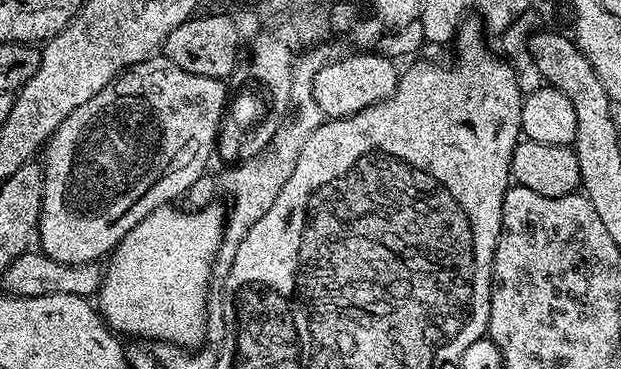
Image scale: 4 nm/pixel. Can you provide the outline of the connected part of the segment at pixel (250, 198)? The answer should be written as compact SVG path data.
M294 84L292 104L297 109L293 122L278 135L273 141L273 146L266 151L262 157L253 157L250 161L242 160L236 167L229 167L222 175L221 181L229 188L233 196L233 202L227 205L227 216L225 218L225 234L221 240L221 250L217 253L216 264L227 267L235 259L235 253L239 251L239 243L247 236L247 231L267 215L267 211L275 203L279 191L283 191L283 183L291 179L291 171L295 171L295 163L299 159L299 151L303 151L303 143L321 125L323 114L319 111L319 103L311 96L308 84Z

